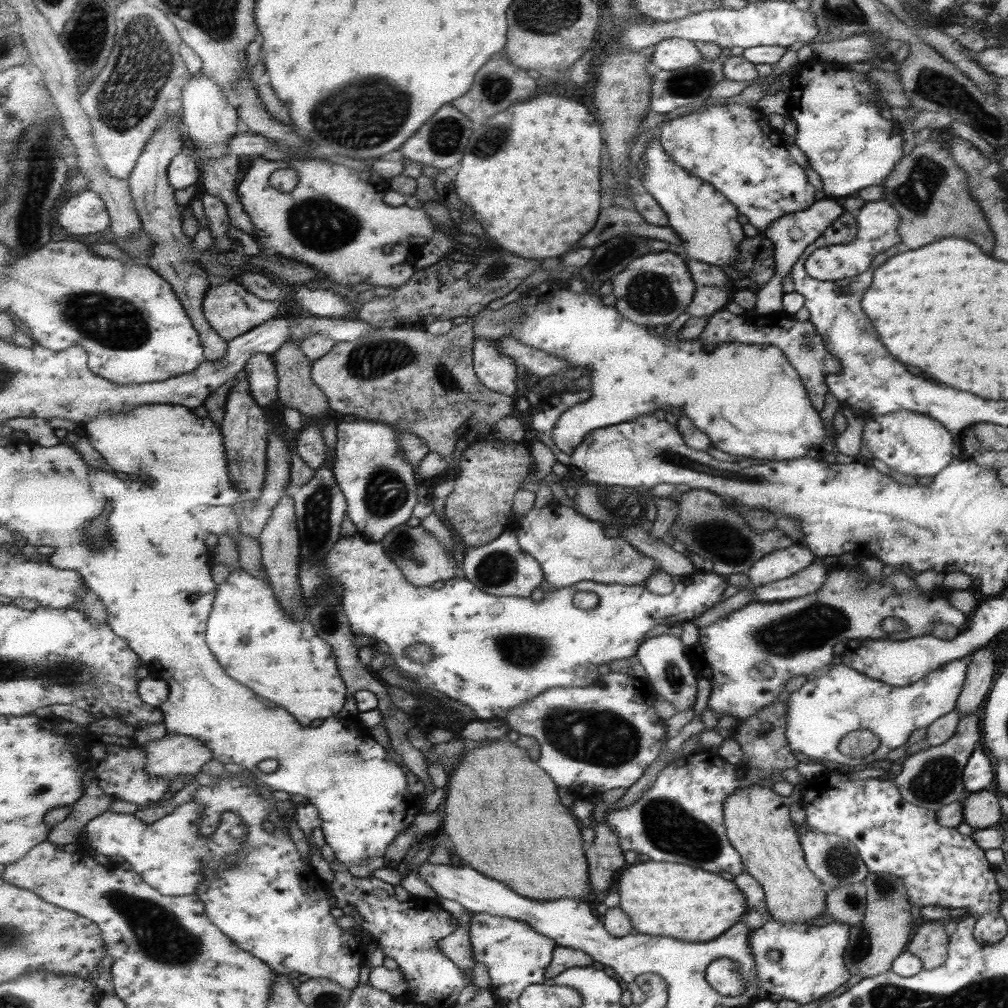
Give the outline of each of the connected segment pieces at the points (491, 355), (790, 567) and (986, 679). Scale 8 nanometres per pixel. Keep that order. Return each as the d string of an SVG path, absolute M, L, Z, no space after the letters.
M475 339L474 370L478 378L490 390L509 396L515 396L519 390L517 368L511 358L499 352L498 340Z
M793 544L791 547L771 551L751 567L751 587L763 586L803 571L814 562L815 556L809 549Z
M982 646L969 656L970 663L955 701L954 710L958 713L958 716L974 712L974 710L980 711L981 704L991 686L993 670L995 670L993 653L989 651L989 647Z

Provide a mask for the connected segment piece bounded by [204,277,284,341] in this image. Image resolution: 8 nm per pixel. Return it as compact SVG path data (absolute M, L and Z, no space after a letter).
M221 278L213 280L213 285L207 291L204 300L204 313L211 326L227 341L237 338L252 328L266 323L282 314L284 307L281 301L263 300L250 290L247 290L236 278Z

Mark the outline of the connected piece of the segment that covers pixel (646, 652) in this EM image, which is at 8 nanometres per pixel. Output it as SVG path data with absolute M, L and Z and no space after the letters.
M662 629L649 636L639 647L637 657L645 667L646 680L666 701L669 701L678 712L689 710L697 700L697 677L700 670L694 666L694 659L679 639L676 630Z

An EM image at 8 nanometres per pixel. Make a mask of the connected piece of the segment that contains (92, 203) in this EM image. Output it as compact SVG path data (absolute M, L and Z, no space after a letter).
M87 189L72 195L59 211L59 228L73 234L94 234L111 226L111 217L103 197Z

